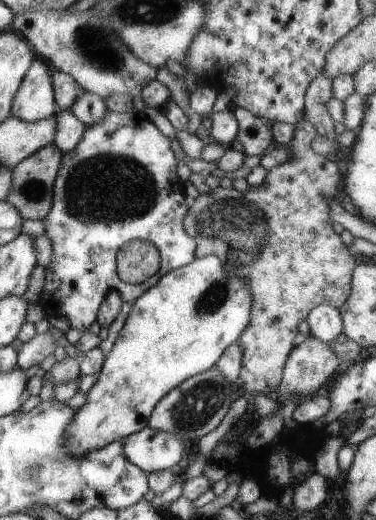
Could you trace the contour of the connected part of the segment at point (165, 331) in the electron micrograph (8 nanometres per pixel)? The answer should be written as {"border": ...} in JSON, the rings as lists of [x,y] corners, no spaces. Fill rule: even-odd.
{"border":[[[220,257],[195,258],[191,264],[164,274],[157,284],[132,302],[131,311],[109,352],[98,377],[86,394],[86,402],[74,412],[64,434],[64,449],[71,457],[83,457],[119,438],[145,428],[156,404],[189,377],[213,368],[224,350],[236,342],[250,318],[252,294],[247,283],[229,277]]]}

